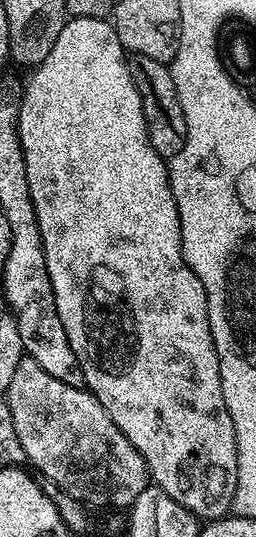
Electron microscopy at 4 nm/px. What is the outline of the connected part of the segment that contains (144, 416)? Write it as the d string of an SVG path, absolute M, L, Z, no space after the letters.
M70 17L63 25L48 59L34 66L29 74L30 82L25 82L18 116L20 147L24 151L24 168L28 171L28 191L32 191L32 207L36 211L36 223L40 229L42 250L48 267L48 279L56 299L56 311L72 351L76 351L78 366L86 380L85 388L94 394L95 399L108 411L112 423L128 435L132 447L140 451L150 469L153 484L159 485L176 503L180 503L189 513L199 519L217 519L231 512L238 478L238 448L232 415L224 403L224 391L220 387L220 363L208 323L208 299L204 283L188 267L182 254L182 236L178 204L170 190L170 175L167 162L152 147L146 130L144 107L140 103L140 91L132 83L128 71L128 54L116 35L113 24L100 18Z

